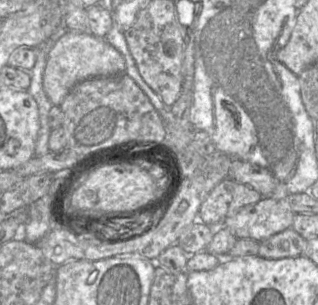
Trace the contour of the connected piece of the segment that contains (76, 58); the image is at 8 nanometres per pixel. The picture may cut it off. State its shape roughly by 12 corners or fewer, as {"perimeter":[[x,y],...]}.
{"perimeter":[[68,30],[47,54],[43,88],[59,106],[77,83],[123,74],[105,38]]}

